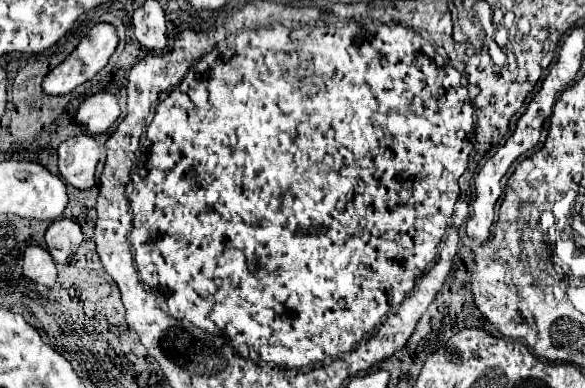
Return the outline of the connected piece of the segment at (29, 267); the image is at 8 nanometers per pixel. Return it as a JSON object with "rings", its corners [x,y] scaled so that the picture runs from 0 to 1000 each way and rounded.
{"rings":[[[50,634],[39,665],[39,706],[74,737],[91,737],[97,716],[97,686],[91,660],[70,634]]]}

